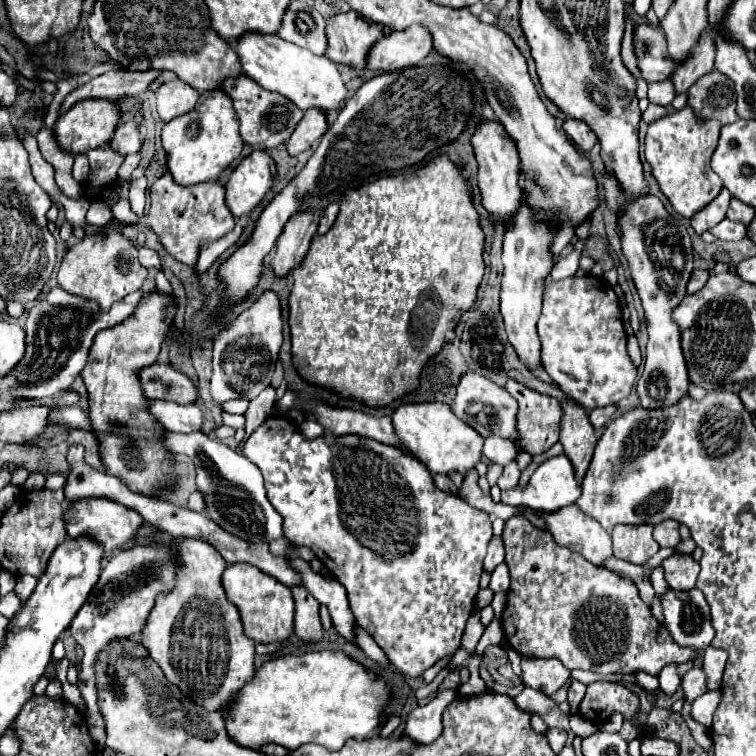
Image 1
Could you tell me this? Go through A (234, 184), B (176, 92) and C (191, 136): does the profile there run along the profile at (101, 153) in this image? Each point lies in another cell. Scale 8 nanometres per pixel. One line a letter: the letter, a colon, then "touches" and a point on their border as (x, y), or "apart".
A: apart
B: apart
C: apart

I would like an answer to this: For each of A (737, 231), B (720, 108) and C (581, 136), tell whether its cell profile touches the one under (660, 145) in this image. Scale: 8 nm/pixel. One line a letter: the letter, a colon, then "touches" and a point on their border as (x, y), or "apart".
A: touches (717, 223)
B: touches (701, 117)
C: apart

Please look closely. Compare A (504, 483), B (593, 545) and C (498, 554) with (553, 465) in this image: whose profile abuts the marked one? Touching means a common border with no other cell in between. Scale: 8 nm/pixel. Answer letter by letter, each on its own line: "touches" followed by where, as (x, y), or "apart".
A: touches (510, 488)
B: touches (556, 511)
C: apart

